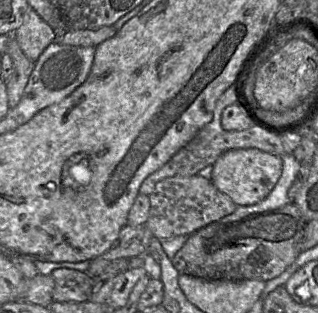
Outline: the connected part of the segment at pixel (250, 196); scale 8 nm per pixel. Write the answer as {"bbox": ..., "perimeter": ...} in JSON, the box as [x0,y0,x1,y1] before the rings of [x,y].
{"bbox":[211,148,281,206],"perimeter":[[[256,148],[230,149],[219,156],[213,164],[211,181],[237,206],[246,206],[262,201],[271,192],[281,173],[281,156]]]}

